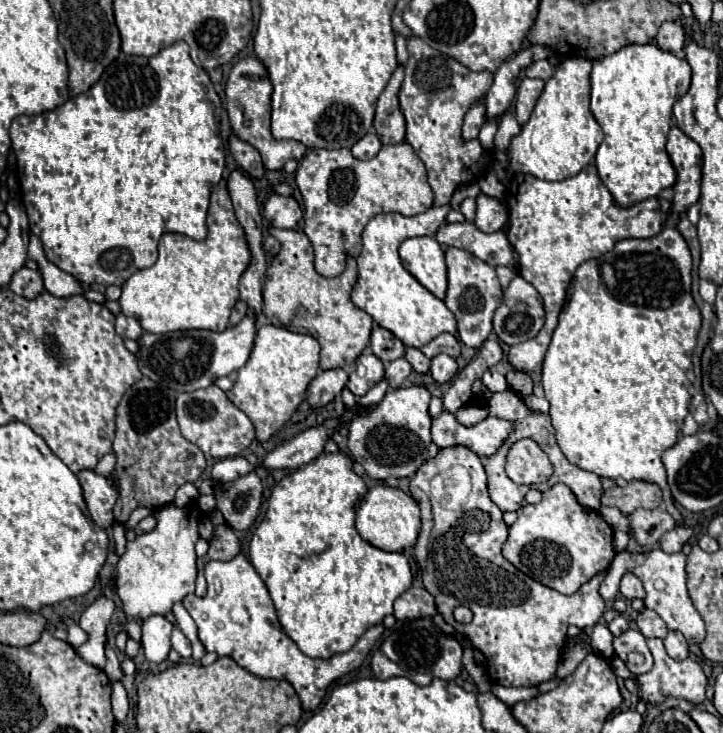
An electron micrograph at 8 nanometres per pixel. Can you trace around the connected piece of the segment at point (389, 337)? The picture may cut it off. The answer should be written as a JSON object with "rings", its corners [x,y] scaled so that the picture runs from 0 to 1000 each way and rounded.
{"rings":[[[516,442],[513,477],[527,494],[541,494],[541,491],[549,491],[560,483],[557,467],[552,461],[546,461],[538,450],[527,447],[524,442]]]}

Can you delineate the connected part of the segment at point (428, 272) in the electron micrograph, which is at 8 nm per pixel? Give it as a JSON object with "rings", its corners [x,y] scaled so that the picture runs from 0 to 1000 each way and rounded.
{"rings":[[[599,322],[563,325],[552,336],[557,363],[604,407],[615,407],[618,363],[615,344]]]}

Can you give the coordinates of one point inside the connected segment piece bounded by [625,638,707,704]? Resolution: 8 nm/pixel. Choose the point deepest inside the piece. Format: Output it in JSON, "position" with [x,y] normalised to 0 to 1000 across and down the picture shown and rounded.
{"position":[946,926]}

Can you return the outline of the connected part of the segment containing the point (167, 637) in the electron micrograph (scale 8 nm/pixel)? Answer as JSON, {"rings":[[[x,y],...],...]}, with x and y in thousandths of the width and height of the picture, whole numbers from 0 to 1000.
{"rings":[[[225,840],[198,846],[198,887],[206,903],[223,906],[237,889],[237,849]]]}

